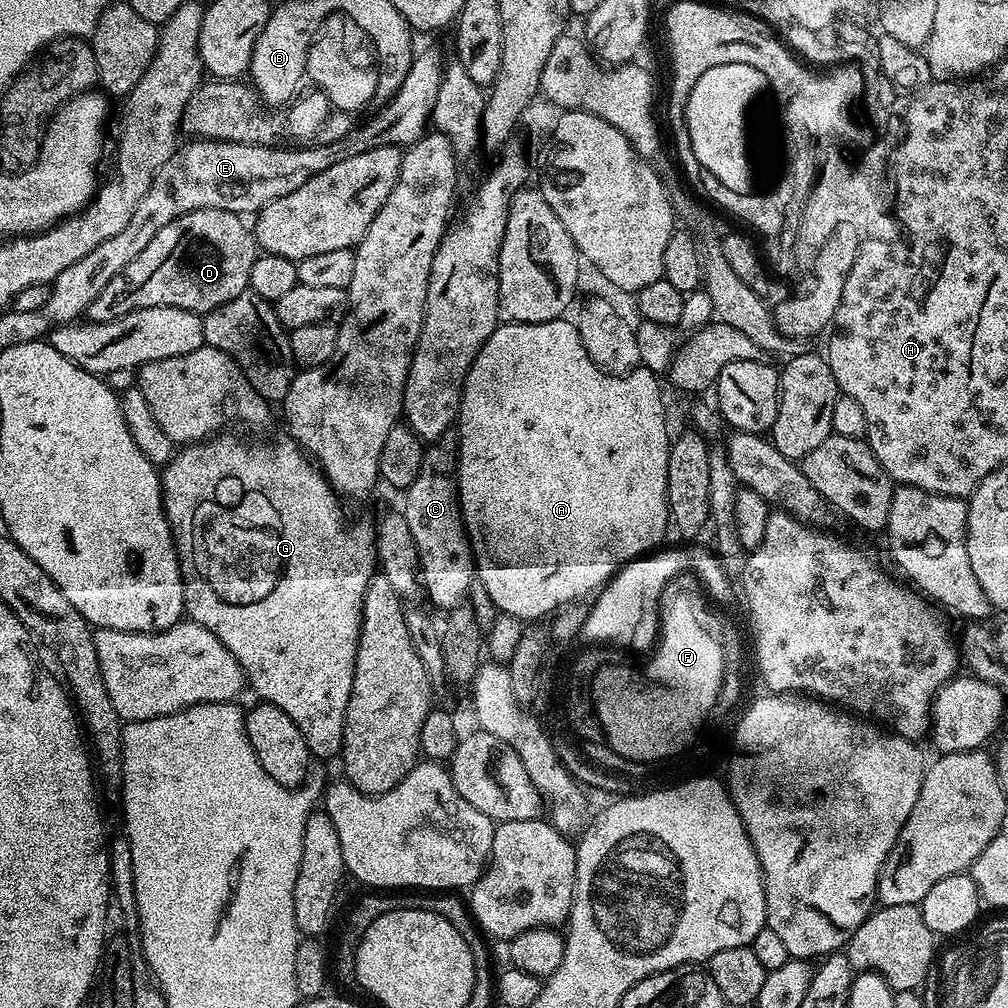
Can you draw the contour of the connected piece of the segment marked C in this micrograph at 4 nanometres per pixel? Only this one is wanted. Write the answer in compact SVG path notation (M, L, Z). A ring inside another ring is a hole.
M432 442L425 447L422 470L403 493L402 511L410 535L414 537L420 563L420 582L423 595L432 599L436 608L455 610L464 600L477 579L476 561L472 555L472 542L460 514L458 487L458 448L455 443Z

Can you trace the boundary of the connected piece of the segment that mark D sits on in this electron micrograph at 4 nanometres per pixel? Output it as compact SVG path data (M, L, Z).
M203 208L187 212L174 222L162 226L150 246L126 266L94 298L86 313L89 321L113 320L139 308L178 306L182 310L206 313L249 291L250 266L258 255L255 235L234 212Z

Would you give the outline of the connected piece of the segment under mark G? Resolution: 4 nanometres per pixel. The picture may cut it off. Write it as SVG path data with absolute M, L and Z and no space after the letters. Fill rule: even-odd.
M217 434L203 442L181 447L173 455L172 461L162 468L160 486L164 489L164 513L168 515L168 525L172 527L172 537L180 559L184 579L184 611L187 619L206 626L206 630L210 630L210 634L214 634L218 642L222 642L222 646L234 654L247 683L260 695L257 697L263 703L278 706L290 714L294 726L302 730L302 738L306 738L309 753L313 757L321 756L324 760L331 756L339 757L344 746L344 715L354 686L360 623L364 617L364 595L378 568L376 533L371 523L352 524L349 528L344 525L341 497L315 463L300 451L295 440L283 438L273 444L243 444L228 435L232 434Z

